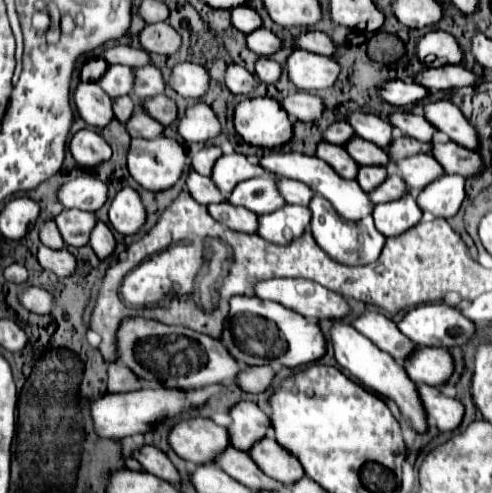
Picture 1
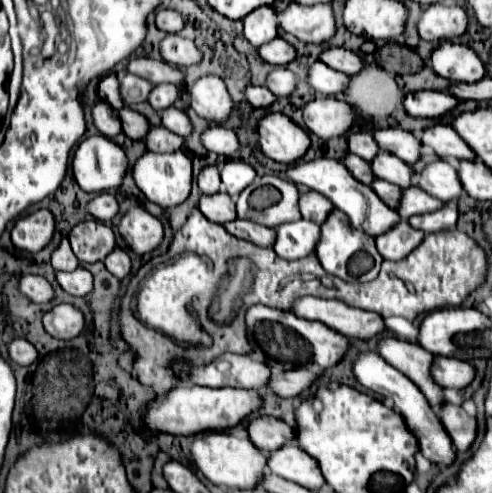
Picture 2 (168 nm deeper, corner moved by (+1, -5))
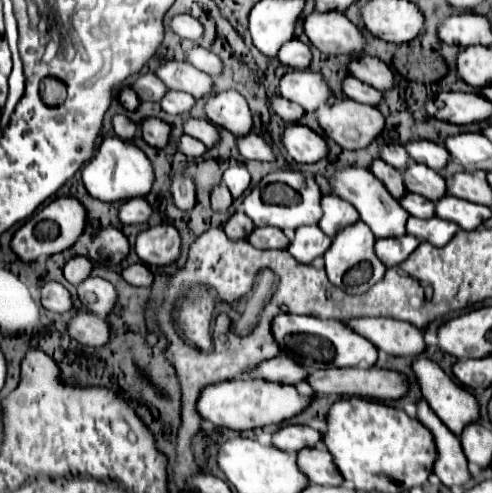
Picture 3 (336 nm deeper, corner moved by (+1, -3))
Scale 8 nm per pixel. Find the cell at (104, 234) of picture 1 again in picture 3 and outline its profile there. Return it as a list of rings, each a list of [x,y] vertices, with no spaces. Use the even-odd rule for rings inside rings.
[[[130,264],[122,268],[122,278],[132,286],[150,286],[152,284],[152,272],[144,264]]]

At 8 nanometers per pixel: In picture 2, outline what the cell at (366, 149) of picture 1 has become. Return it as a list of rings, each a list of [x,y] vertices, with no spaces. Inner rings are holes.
[[[380,152],[378,158],[374,158],[372,162],[372,170],[380,180],[388,180],[390,184],[396,184],[400,188],[412,186],[412,176],[414,176],[412,166],[402,162],[390,152]]]

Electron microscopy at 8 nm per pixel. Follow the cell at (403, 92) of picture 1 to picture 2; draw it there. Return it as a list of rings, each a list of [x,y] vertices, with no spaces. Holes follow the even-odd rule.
[[[412,92],[404,98],[404,108],[410,116],[420,118],[442,118],[446,112],[458,106],[458,98],[446,92]]]

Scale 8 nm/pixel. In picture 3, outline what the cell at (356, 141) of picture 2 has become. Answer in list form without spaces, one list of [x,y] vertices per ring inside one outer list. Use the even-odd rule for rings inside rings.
[[[382,144],[380,146],[380,160],[384,160],[386,164],[390,164],[394,168],[402,168],[410,162],[404,146],[400,146],[400,144]]]

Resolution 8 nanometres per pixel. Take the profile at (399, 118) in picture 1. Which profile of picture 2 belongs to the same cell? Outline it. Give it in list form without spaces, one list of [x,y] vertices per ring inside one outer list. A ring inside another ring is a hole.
[[[438,124],[424,130],[422,144],[430,146],[440,158],[456,158],[470,162],[476,160],[476,152],[462,138],[458,138],[458,132],[452,126]]]

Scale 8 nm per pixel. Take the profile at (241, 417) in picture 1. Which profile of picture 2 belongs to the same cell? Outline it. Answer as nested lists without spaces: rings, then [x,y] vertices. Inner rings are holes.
[[[258,416],[250,422],[248,426],[250,432],[250,440],[254,442],[256,448],[260,448],[262,452],[272,452],[282,448],[286,442],[294,440],[296,436],[296,428],[288,426],[284,420],[272,418],[272,416]]]

